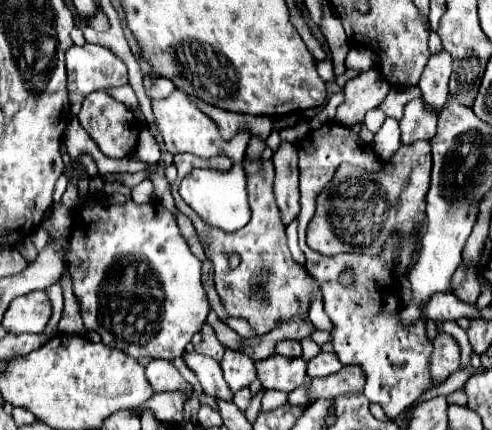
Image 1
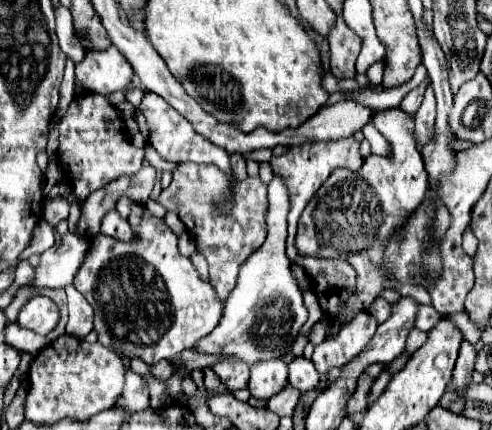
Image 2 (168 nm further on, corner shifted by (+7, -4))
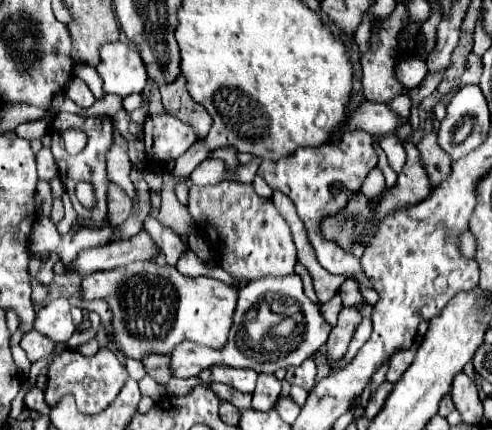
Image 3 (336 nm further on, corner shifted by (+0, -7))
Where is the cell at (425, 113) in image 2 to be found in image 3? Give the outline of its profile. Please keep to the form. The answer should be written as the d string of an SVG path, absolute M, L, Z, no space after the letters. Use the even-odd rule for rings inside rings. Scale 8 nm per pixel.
M429 133L423 135L421 143L417 145L417 149L421 151L421 163L429 175L429 183L431 187L439 187L439 183L443 179L447 179L447 175L451 173L451 159L447 157L447 153L437 145L437 135Z

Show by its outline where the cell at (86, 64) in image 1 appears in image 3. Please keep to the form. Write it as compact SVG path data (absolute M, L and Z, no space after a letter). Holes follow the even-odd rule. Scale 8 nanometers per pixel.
M115 41L99 49L101 63L95 67L103 79L103 89L119 97L141 93L147 83L145 65L139 53L127 43Z

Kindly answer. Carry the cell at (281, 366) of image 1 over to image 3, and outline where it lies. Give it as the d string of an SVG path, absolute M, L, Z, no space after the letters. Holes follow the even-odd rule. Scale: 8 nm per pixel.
M259 375L257 379L257 389L253 393L253 403L251 409L255 411L269 411L275 407L277 399L281 393L281 381L275 379L275 375Z

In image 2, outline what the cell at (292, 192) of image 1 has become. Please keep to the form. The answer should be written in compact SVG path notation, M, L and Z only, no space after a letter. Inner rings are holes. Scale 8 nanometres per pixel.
M274 176L268 184L268 238L266 242L240 266L238 284L228 296L220 324L196 344L200 352L230 354L244 360L248 366L260 360L272 360L286 354L298 336L298 330L308 318L302 304L302 292L292 278L290 260L286 256L286 218L290 208L288 186L282 176Z

